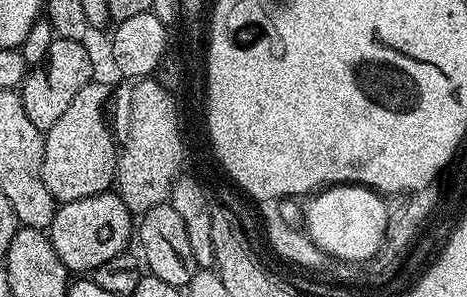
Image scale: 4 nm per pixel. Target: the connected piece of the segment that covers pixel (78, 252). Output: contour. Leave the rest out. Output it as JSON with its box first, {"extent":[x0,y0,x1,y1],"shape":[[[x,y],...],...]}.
{"extent":[47,191,135,274],"shape":[[[116,191],[100,192],[91,198],[79,198],[58,207],[47,235],[59,262],[73,274],[89,274],[126,251],[135,236],[135,216],[127,210]]]}

